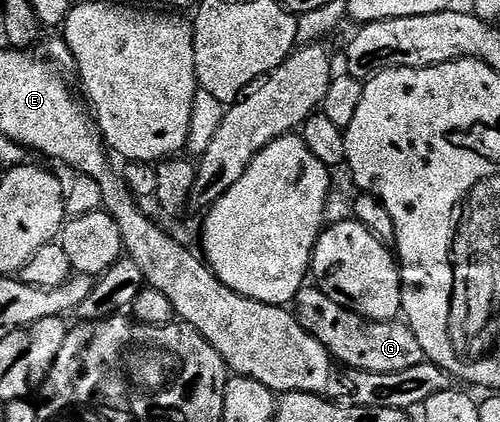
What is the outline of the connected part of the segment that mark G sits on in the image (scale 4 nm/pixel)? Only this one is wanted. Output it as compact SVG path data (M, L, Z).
M314 284L304 285L299 291L293 313L336 363L344 362L344 367L365 372L405 372L405 368L413 368L413 364L425 360L421 344L417 344L417 336L406 321L370 322L341 304L333 304Z

